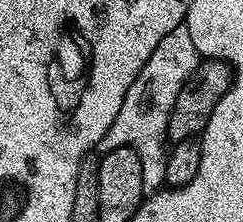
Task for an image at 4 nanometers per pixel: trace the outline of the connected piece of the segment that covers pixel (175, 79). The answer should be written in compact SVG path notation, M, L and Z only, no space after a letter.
M185 25L161 37L161 45L149 53L149 61L145 61L145 65L141 65L141 73L137 73L137 81L129 85L129 93L125 93L125 101L121 101L121 113L117 113L113 125L105 137L101 137L98 150L106 153L118 147L132 147L137 157L141 157L141 181L155 183L162 188L167 164L163 143L167 139L169 113L173 113L181 85L189 81L200 62L201 57L193 45L193 37L189 37L189 29Z

